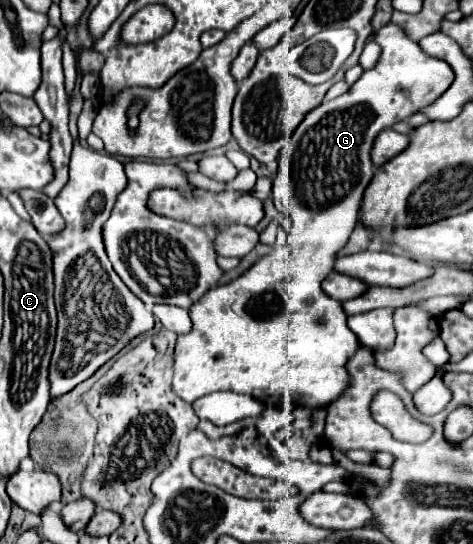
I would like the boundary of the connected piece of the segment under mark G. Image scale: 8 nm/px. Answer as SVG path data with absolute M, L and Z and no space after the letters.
M396 23L384 25L376 35L376 43L382 47L376 67L364 71L344 95L314 107L292 133L290 145L282 153L282 161L288 161L292 183L292 199L286 205L286 213L292 217L294 227L288 232L287 245L256 261L236 281L210 289L192 305L190 317L194 327L190 333L178 335L174 350L172 387L184 401L194 403L214 391L234 391L252 395L264 405L280 405L284 397L292 397L294 405L320 409L336 401L340 389L348 383L344 361L356 353L360 343L346 325L342 303L328 297L320 283L334 269L336 253L346 245L358 223L362 193L374 175L370 151L376 135L434 103L454 81L450 65L426 55Z

